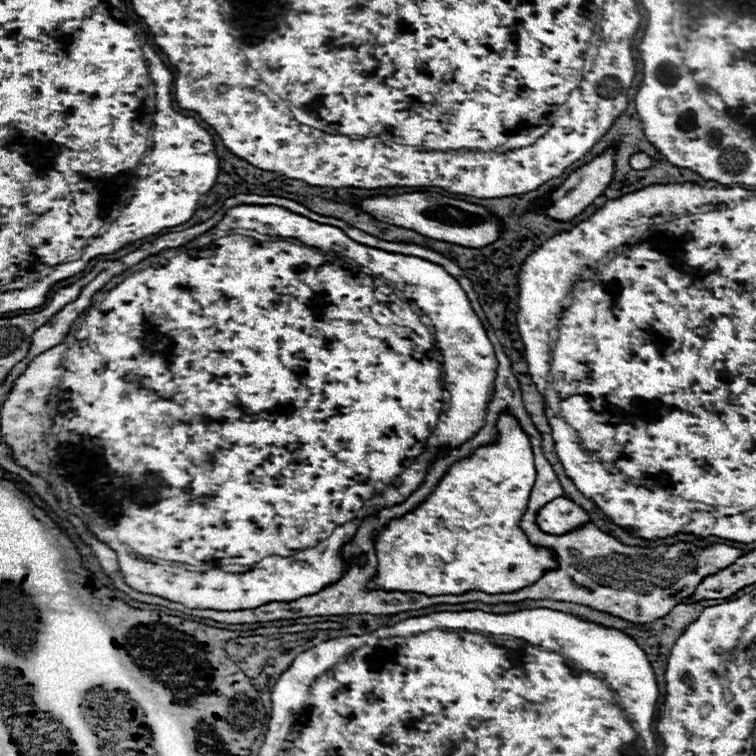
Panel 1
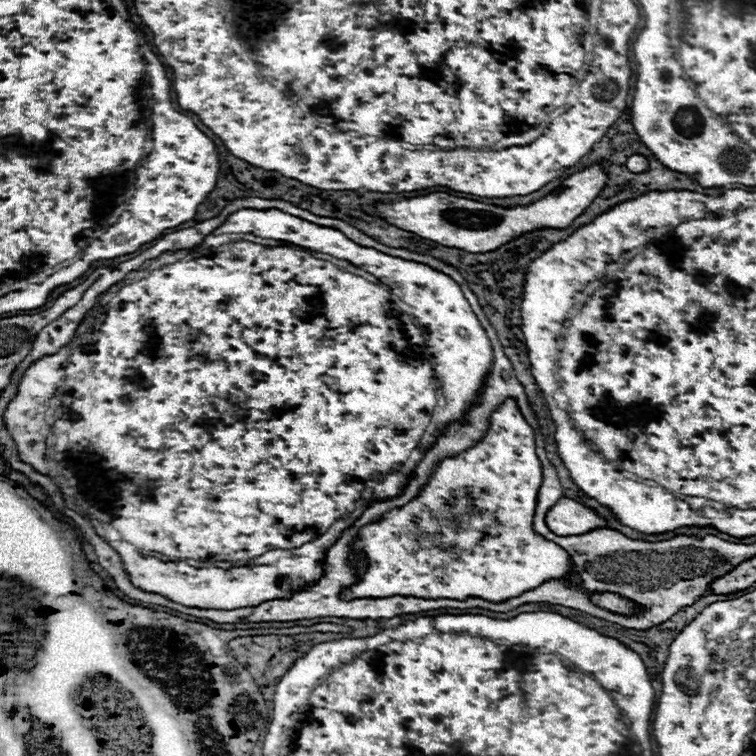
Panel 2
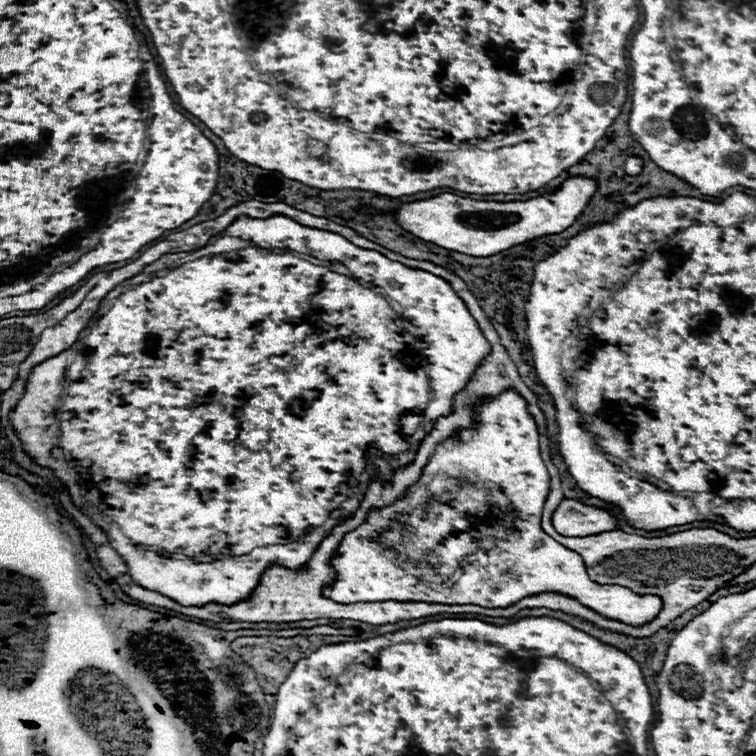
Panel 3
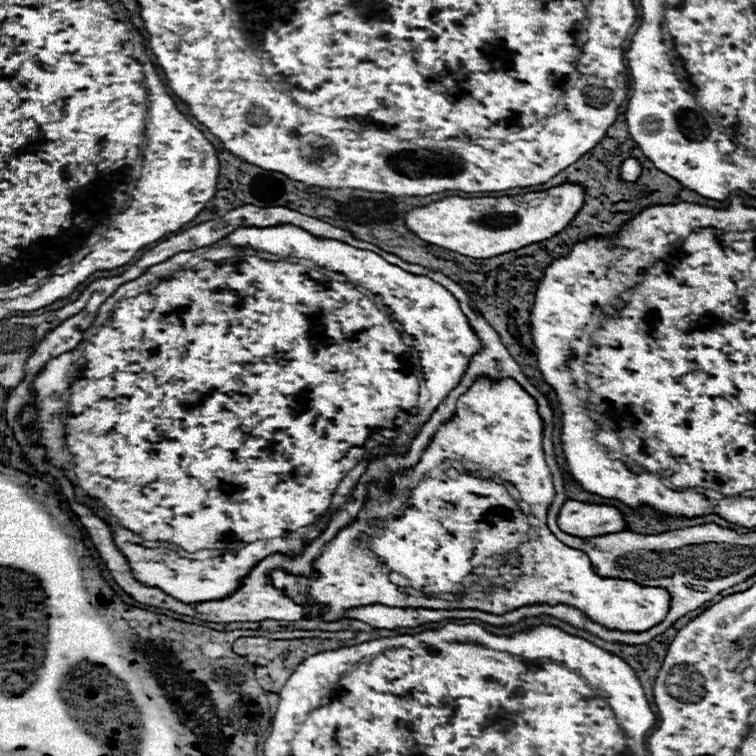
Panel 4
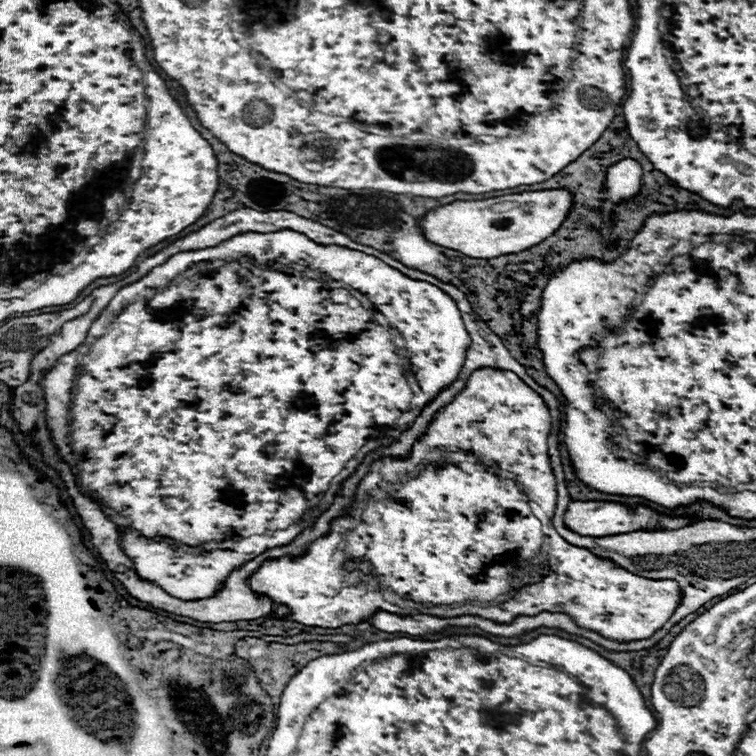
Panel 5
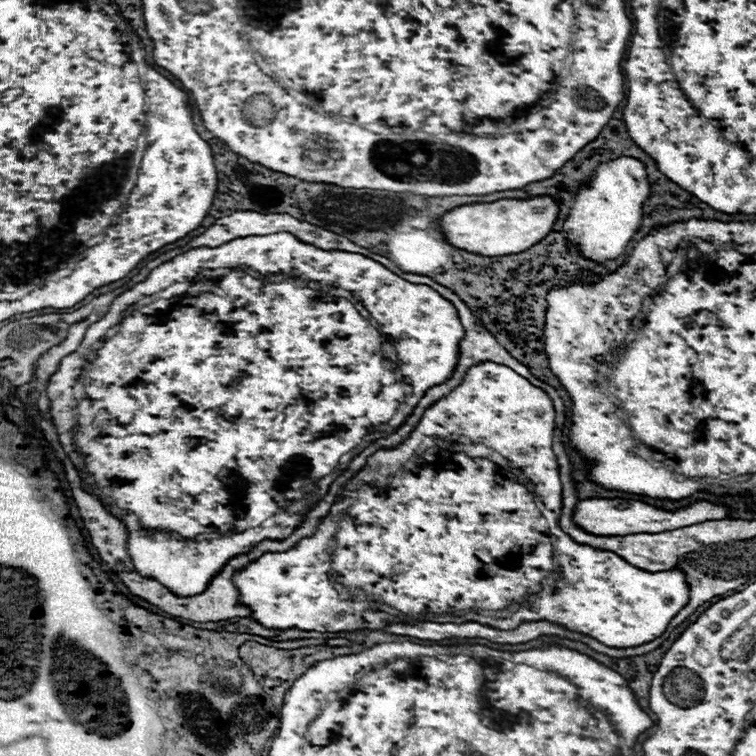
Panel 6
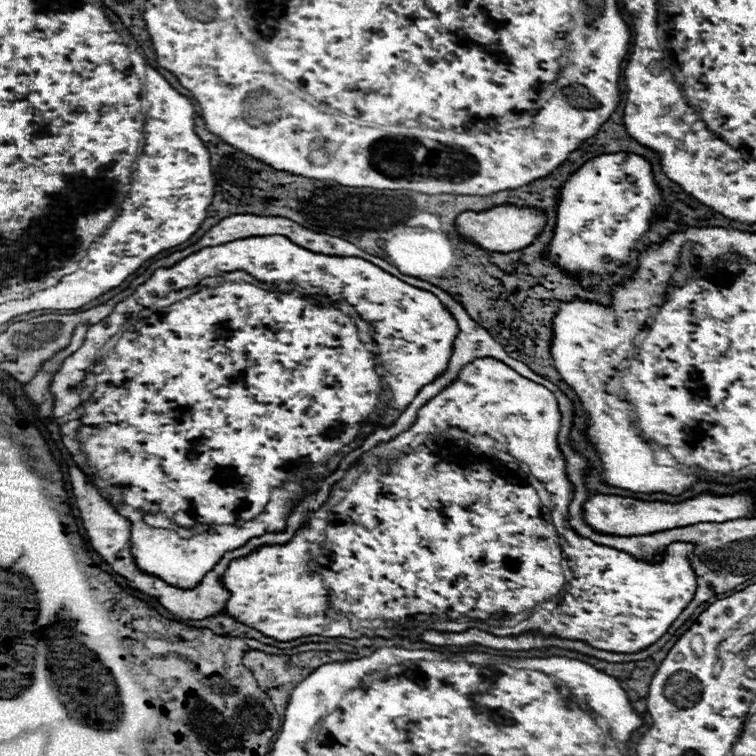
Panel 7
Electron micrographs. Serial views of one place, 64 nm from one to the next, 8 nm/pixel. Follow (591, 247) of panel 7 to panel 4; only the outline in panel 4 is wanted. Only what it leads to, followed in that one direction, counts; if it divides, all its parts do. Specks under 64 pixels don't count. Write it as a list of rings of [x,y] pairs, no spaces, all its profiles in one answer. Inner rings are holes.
[[[628,158],[628,160],[622,164],[622,178],[628,180],[628,182],[638,180],[640,172],[642,172],[642,164],[640,164],[636,158]]]

